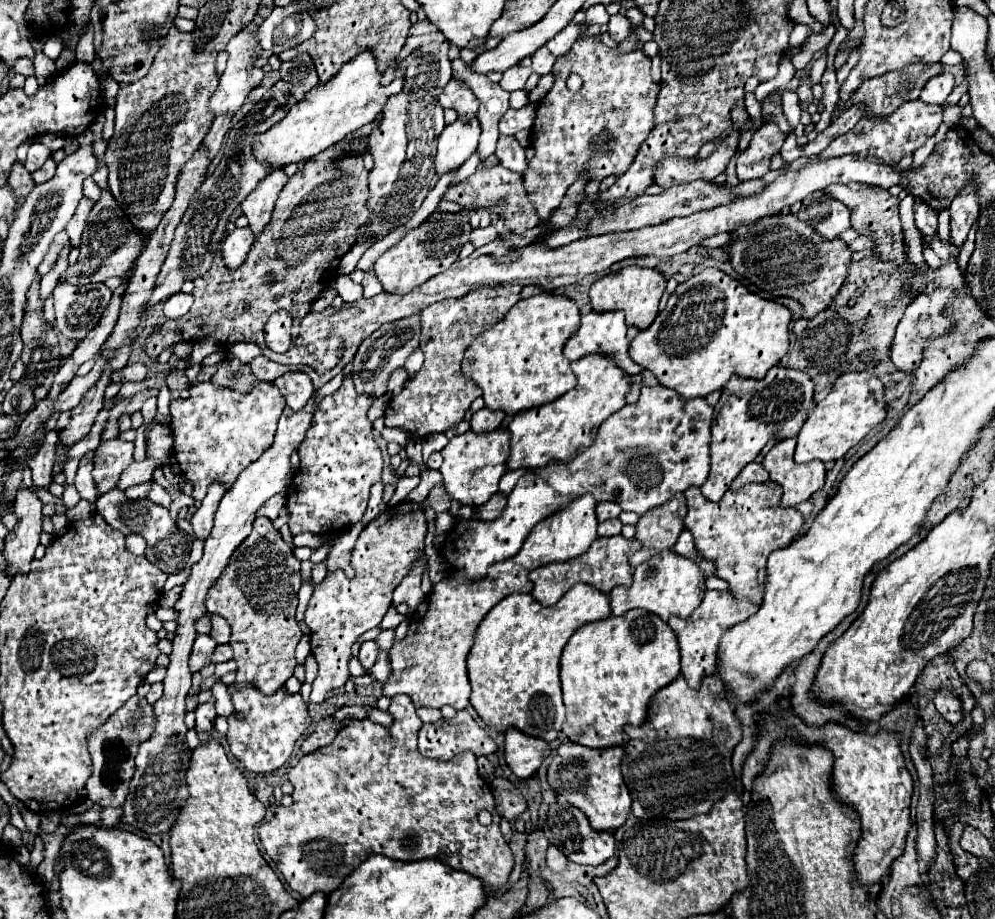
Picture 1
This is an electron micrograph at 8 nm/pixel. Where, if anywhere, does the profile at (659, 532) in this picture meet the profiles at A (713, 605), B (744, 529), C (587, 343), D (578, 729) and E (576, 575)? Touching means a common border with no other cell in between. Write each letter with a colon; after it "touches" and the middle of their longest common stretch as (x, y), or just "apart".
A: apart
B: touches (686, 510)
C: apart
D: apart
E: touches (635, 552)

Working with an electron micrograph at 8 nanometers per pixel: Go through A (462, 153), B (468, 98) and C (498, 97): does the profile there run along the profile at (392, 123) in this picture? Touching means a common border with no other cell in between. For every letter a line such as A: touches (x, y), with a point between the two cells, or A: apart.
A: touches (436, 148)
B: touches (441, 93)
C: touches (450, 69)

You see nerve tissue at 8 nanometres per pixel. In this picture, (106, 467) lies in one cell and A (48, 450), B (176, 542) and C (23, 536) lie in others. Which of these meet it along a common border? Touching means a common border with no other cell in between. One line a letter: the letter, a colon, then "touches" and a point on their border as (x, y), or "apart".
A: apart
B: touches (107, 492)
C: apart

